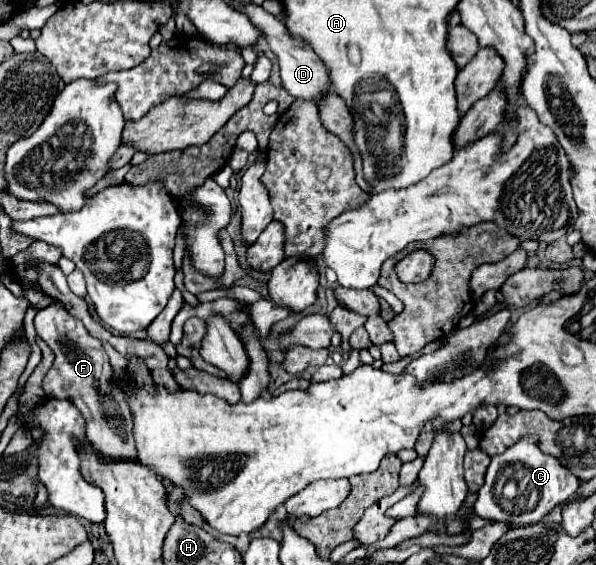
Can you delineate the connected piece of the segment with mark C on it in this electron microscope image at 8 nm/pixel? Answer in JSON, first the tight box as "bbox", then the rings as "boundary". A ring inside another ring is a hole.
{"bbox":[474,434,578,526],"boundary":[[[534,434],[522,436],[514,446],[510,446],[506,452],[492,458],[484,486],[478,490],[478,498],[474,504],[474,512],[482,518],[494,518],[494,520],[506,520],[514,526],[530,526],[536,524],[550,506],[558,506],[562,498],[570,498],[574,490],[578,490],[578,478],[562,466],[554,456],[544,454],[538,448],[538,438]],[[508,480],[518,482],[518,494],[514,498],[504,498],[502,490]]]}

